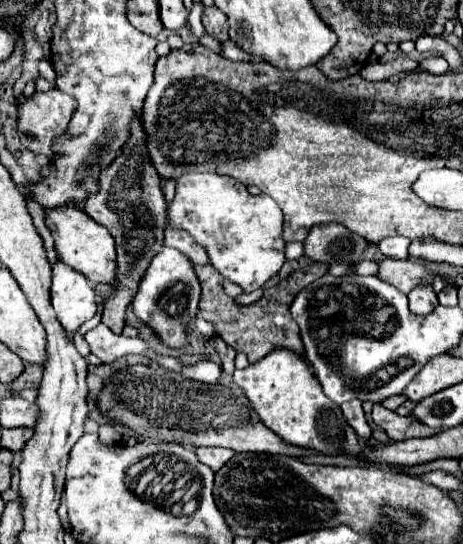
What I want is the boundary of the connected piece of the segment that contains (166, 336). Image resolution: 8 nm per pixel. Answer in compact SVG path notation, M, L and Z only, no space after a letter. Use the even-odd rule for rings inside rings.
M162 248L160 254L150 262L144 280L132 300L132 310L142 320L154 336L170 350L182 350L188 346L188 332L186 324L196 320L198 314L198 300L200 300L200 286L198 278L192 270L192 262L174 248Z

